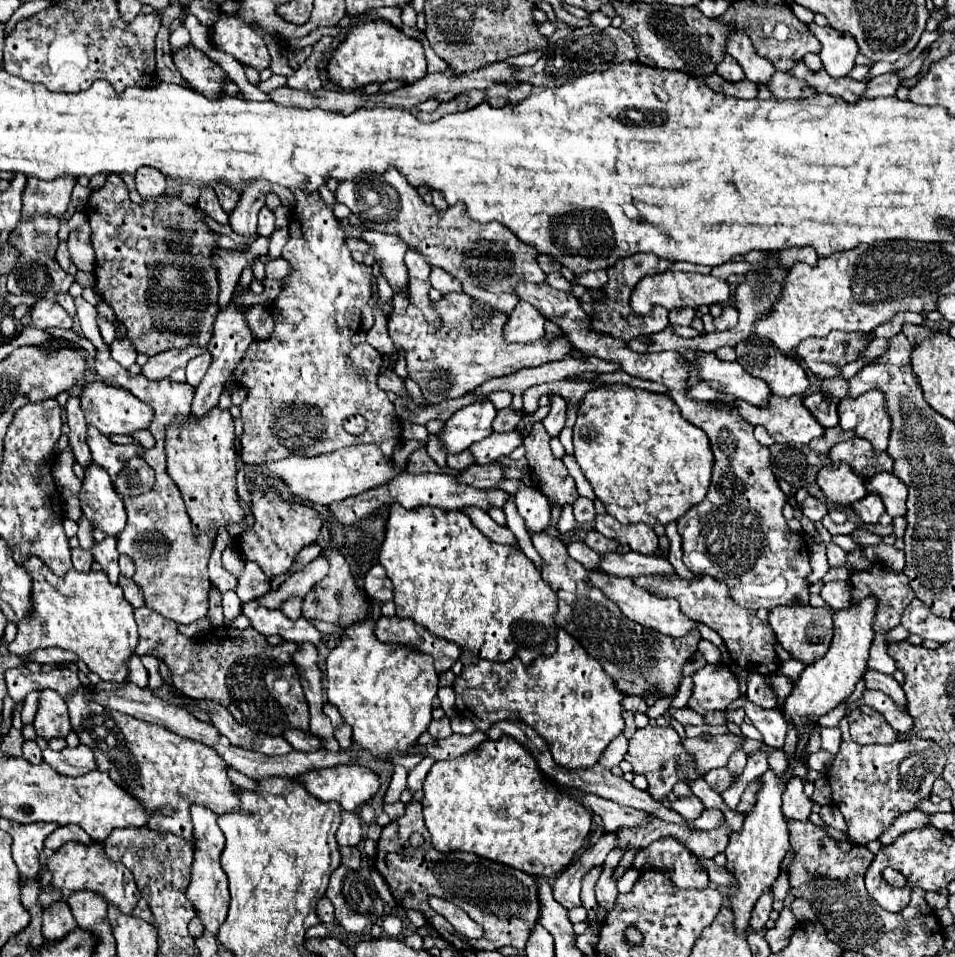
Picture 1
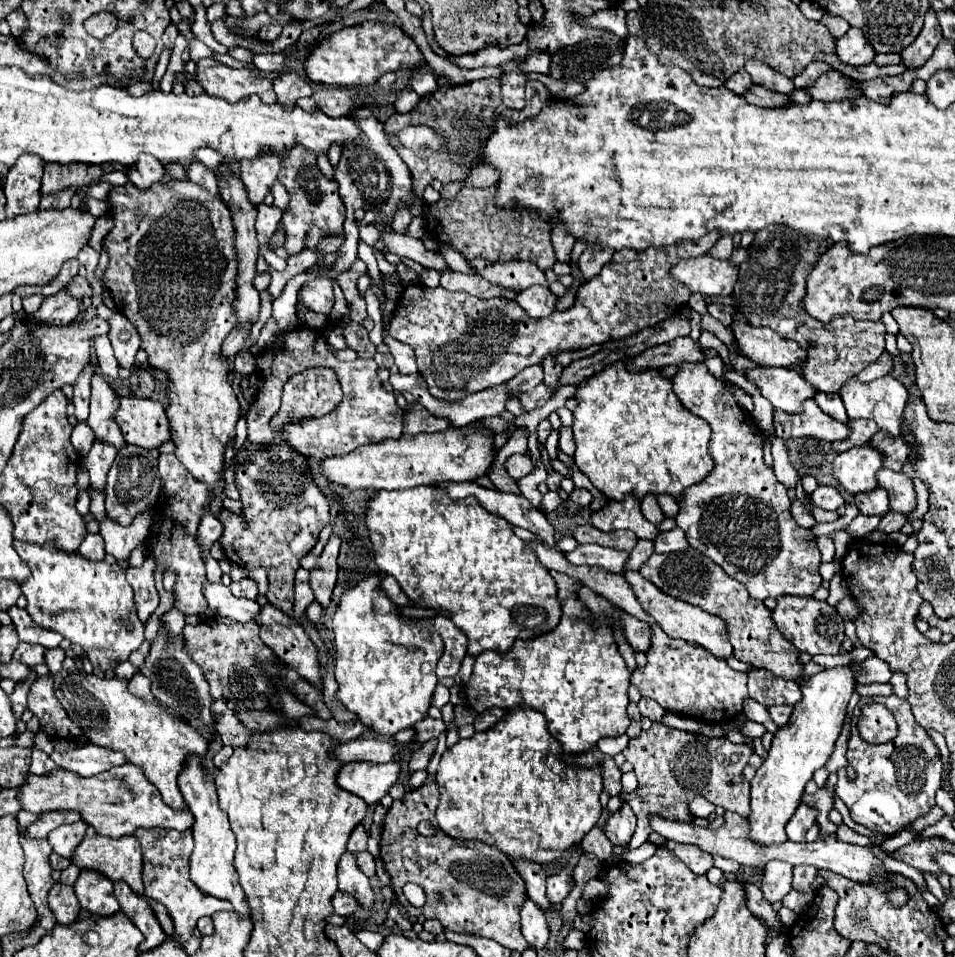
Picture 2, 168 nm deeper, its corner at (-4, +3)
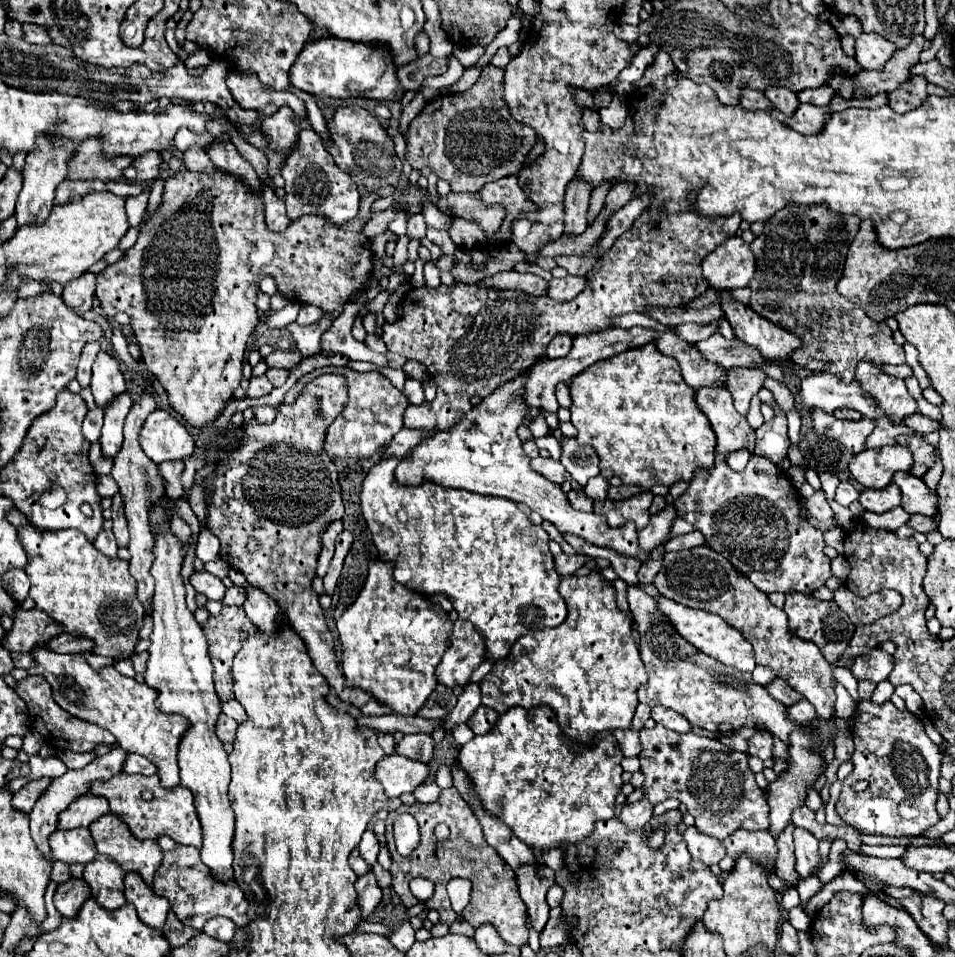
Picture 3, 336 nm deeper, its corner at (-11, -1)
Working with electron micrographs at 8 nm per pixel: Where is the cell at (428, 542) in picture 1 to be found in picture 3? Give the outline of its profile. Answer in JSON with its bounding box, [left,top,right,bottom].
[360,456,566,660]

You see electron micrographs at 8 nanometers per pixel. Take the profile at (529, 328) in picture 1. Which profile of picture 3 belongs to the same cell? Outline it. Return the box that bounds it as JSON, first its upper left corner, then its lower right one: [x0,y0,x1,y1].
[548,276,586,300]

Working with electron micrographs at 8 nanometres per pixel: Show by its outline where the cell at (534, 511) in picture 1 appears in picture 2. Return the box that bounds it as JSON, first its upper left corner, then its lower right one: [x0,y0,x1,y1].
[539,492,561,514]

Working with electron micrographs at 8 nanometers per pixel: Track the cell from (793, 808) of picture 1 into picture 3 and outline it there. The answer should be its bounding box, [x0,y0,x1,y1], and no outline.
[794,828,820,880]

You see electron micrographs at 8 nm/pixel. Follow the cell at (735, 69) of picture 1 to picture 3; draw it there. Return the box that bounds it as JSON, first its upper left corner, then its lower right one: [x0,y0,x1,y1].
[740,90,774,112]

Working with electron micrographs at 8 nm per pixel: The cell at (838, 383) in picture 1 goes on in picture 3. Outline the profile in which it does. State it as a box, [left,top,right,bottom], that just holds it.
[882,364,912,378]

